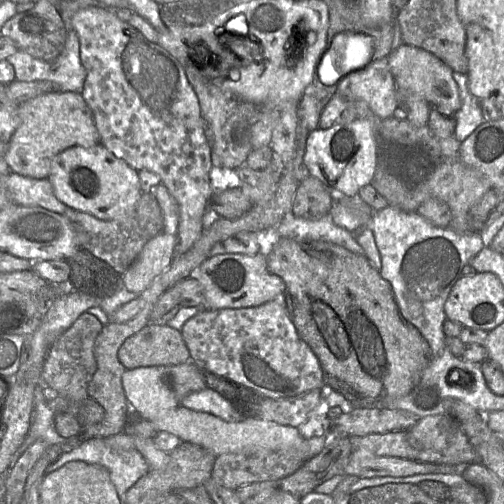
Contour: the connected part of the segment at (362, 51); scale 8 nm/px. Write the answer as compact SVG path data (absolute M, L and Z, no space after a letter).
M343 32L334 36L329 49L322 56L341 76L366 66L374 53L374 44L362 33Z

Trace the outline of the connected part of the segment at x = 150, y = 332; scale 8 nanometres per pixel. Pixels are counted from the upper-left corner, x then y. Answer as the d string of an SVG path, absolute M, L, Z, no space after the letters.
M150 323L127 338L119 348L117 357L128 370L190 361L182 332L163 323Z

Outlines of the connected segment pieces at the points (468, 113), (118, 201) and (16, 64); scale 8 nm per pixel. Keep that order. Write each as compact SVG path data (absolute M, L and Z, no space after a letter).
M455 71L452 75L457 83L461 101L460 109L454 114L454 137L462 142L484 123L484 119L479 99L469 91L467 75Z
M101 143L92 147L74 146L60 152L51 162L48 179L55 196L62 203L101 220L120 219L130 214L143 193L140 188L138 171L124 160L117 158Z
M65 2L61 4L61 11L59 11L59 13L67 29L67 37L63 50L54 60L44 61L20 50L7 58L7 60L14 67L15 79L17 81L32 82L47 80L52 82L57 87L58 91L77 92L82 94L86 79L86 69L81 63L79 39L76 31L72 27L71 19L76 11L87 6L89 5L83 4L76 9L70 10L70 8L65 8Z

